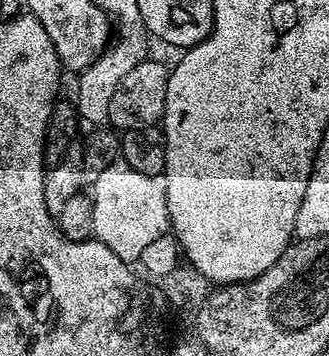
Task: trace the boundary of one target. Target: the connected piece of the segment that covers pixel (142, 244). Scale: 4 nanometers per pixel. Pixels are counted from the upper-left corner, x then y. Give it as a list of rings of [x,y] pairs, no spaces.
[[[122,162],[109,166],[100,176],[94,177],[89,195],[93,202],[94,239],[100,240],[117,258],[128,262],[138,262],[141,253],[156,238],[168,235],[171,227],[167,182],[163,176],[137,174]]]

